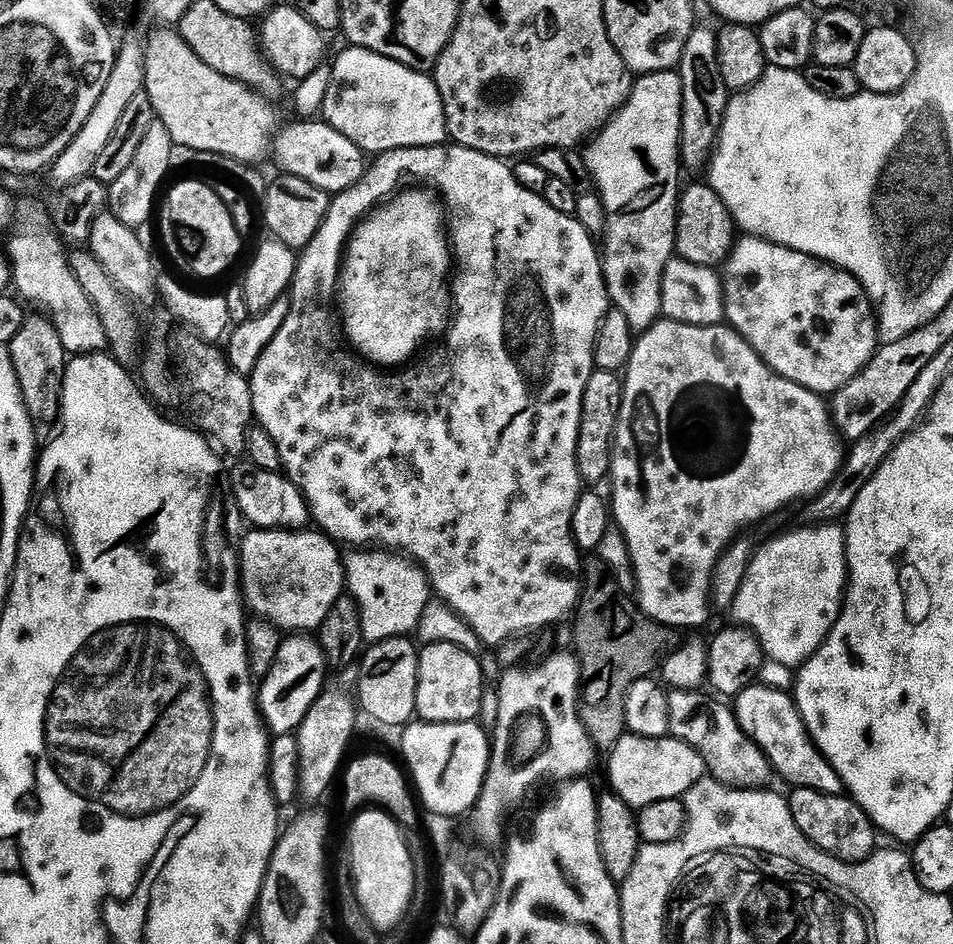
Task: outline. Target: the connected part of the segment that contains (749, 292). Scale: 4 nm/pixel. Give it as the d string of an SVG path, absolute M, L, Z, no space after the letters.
M745 235L737 239L724 261L722 281L727 323L768 363L769 368L812 392L836 393L863 371L878 349L878 320L874 309L864 294L864 287L842 268L834 268L813 256L768 240Z

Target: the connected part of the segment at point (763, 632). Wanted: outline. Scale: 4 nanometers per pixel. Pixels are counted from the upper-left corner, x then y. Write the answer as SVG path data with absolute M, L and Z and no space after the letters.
M836 522L817 523L807 527L755 549L745 577L742 578L741 588L730 607L730 614L736 619L733 621L755 634L764 647L765 657L771 663L773 660L776 664L785 664L792 669L804 664L824 645L824 639L830 634L844 607L848 582L848 542L845 529Z

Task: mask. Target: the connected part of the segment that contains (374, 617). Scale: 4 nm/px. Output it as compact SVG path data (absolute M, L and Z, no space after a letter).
M352 550L343 557L346 592L360 614L360 636L368 642L389 640L395 636L407 637L420 627L420 619L430 603L430 585L423 568L411 559L392 550Z

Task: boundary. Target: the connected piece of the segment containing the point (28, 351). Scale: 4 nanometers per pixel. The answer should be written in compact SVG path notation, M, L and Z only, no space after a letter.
M29 315L25 319L23 327L11 340L8 349L36 441L44 444L52 438L55 424L59 421L68 355L52 321L45 315L36 315L40 316Z

